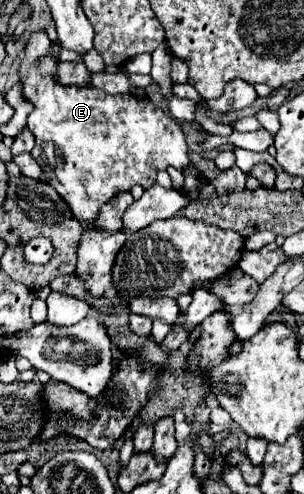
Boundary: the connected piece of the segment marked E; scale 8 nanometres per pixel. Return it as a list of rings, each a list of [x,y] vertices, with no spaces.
[[[46,30],[32,32],[30,38],[28,38],[28,44],[26,44],[26,48],[24,48],[24,58],[22,58],[20,68],[18,68],[18,80],[22,82],[22,96],[24,96],[24,100],[28,100],[30,104],[34,104],[34,110],[32,110],[30,116],[28,116],[28,130],[34,134],[36,146],[34,146],[34,150],[32,150],[30,154],[38,160],[38,164],[40,164],[40,168],[42,168],[42,174],[44,174],[44,182],[48,182],[52,188],[56,188],[56,192],[58,192],[58,194],[62,196],[62,200],[68,204],[72,216],[86,226],[86,230],[82,232],[82,238],[80,238],[80,242],[78,242],[78,272],[80,272],[80,276],[84,276],[84,284],[88,284],[88,290],[92,290],[94,296],[102,296],[104,290],[112,286],[112,260],[116,258],[116,252],[118,252],[120,246],[124,244],[126,234],[124,234],[124,232],[108,234],[108,232],[104,232],[104,230],[98,230],[98,228],[94,226],[94,222],[96,222],[96,218],[98,218],[100,208],[102,208],[106,202],[114,200],[120,192],[130,192],[132,186],[136,186],[136,184],[142,186],[144,190],[152,188],[152,186],[156,184],[156,172],[158,172],[158,170],[166,170],[168,166],[174,166],[176,170],[182,172],[182,170],[190,164],[188,146],[186,146],[184,132],[182,132],[182,128],[178,126],[178,122],[176,122],[174,118],[170,118],[164,110],[160,110],[158,106],[154,106],[148,98],[144,98],[144,96],[142,96],[142,98],[136,98],[136,96],[110,96],[110,94],[104,94],[104,92],[98,90],[98,88],[62,86],[62,84],[58,84],[58,80],[56,80],[56,66],[58,66],[58,60],[56,60],[54,54],[52,54],[52,42],[50,42],[50,38],[46,36]]]

